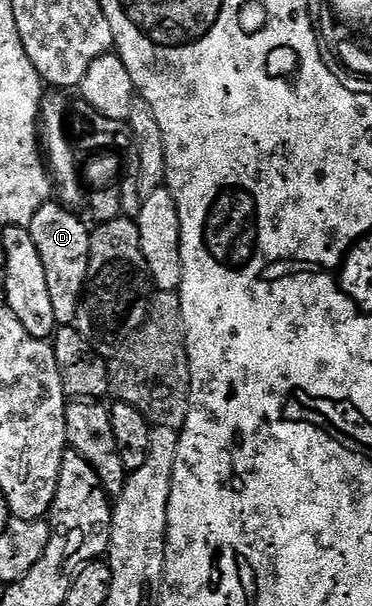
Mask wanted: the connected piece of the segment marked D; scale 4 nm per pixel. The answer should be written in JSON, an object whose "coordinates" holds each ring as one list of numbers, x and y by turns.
{"coordinates":[[48,202,39,207,37,214,33,214,33,222,29,226,33,246,37,246,37,254,41,254,41,266,45,266,45,283,49,285,53,318,59,326,74,325,79,299,87,286,91,228,88,221,83,221,75,212,78,211,62,202]]}

